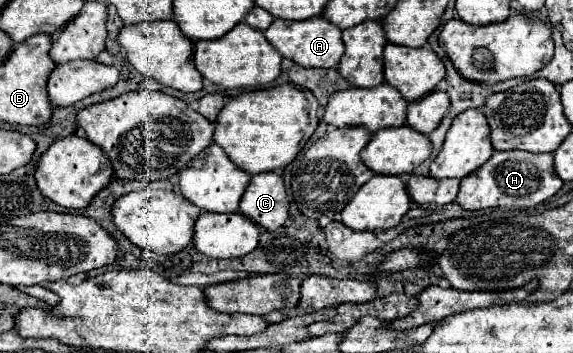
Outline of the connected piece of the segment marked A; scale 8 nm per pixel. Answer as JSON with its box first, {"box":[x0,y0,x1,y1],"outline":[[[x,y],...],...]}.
{"box":[264,18,344,68],"outline":[[[310,18],[302,22],[274,20],[274,24],[264,32],[264,36],[282,54],[282,58],[290,58],[292,62],[304,68],[336,68],[344,54],[340,32],[340,28],[336,28],[332,22],[324,18]]]}

